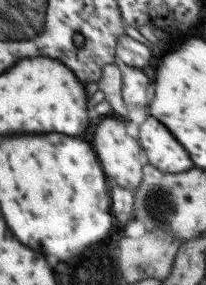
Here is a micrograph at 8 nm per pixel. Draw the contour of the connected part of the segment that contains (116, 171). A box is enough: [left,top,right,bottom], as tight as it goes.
[94,116,143,191]

